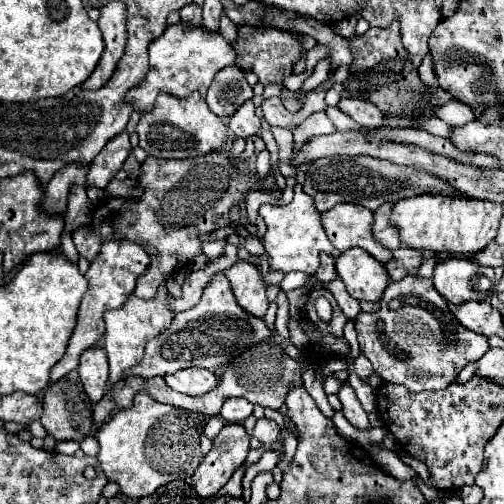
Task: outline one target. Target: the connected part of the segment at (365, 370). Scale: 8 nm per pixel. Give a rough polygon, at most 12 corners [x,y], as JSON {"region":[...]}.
{"region":[[360,355],[356,359],[356,375],[368,383],[374,373],[370,361]]}

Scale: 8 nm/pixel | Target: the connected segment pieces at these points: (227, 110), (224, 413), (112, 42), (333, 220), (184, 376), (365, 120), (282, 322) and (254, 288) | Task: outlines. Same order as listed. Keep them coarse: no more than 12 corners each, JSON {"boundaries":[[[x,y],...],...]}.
{"boundaries":[[[228,65],[216,73],[206,103],[232,117],[252,95],[244,71]],[[228,399],[220,411],[226,423],[240,423],[252,415],[246,399]],[[124,3],[100,9],[106,49],[82,89],[100,89],[126,47]],[[340,203],[322,213],[338,253],[360,247],[388,263],[392,251],[372,239],[372,211]],[[198,367],[164,375],[172,389],[204,395],[218,383],[212,371]],[[340,99],[338,107],[356,123],[376,129],[380,109],[364,99]],[[278,293],[276,329],[288,339],[288,297]],[[248,261],[226,269],[236,303],[264,317],[266,285]]]}

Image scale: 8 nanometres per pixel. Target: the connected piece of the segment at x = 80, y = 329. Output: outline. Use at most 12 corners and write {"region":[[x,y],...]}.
{"region":[[104,241],[86,271],[78,325],[50,383],[78,367],[124,305],[150,257],[138,243]]}

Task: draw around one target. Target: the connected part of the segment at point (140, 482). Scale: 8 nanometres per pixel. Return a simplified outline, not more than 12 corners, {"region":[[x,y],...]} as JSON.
{"region":[[136,395],[96,433],[130,499],[204,459],[190,411]]}

